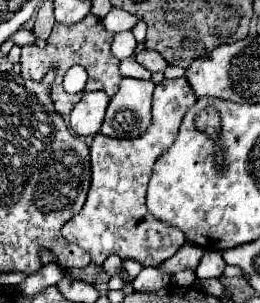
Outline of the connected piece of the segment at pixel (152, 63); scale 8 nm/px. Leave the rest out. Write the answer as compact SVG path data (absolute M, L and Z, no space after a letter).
M144 49L144 51L138 51L136 57L134 57L140 65L144 65L146 69L150 71L166 71L170 67L170 63L160 57L156 51L150 51L150 49Z

